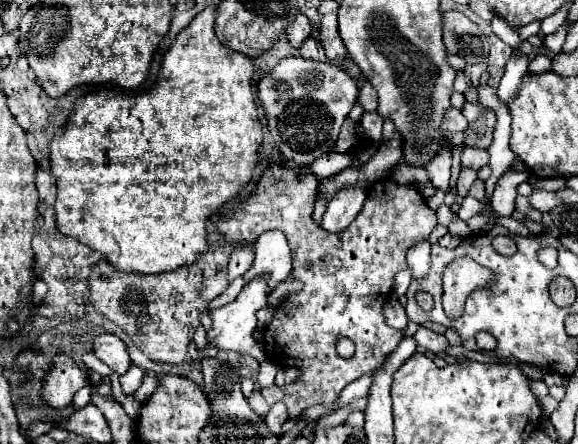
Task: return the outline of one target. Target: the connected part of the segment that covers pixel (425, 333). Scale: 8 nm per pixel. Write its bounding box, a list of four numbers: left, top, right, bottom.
[415,326,449,354]

